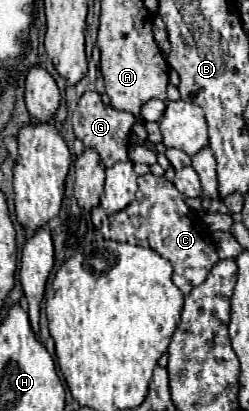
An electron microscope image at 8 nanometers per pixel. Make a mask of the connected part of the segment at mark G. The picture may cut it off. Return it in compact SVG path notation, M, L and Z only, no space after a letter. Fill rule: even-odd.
M84 92L84 96L78 102L78 108L74 110L74 116L72 116L72 126L74 126L76 138L82 140L86 148L96 150L106 168L114 166L116 162L128 160L128 140L130 140L134 122L136 122L136 118L132 114L118 112L112 106L104 106L98 92Z

